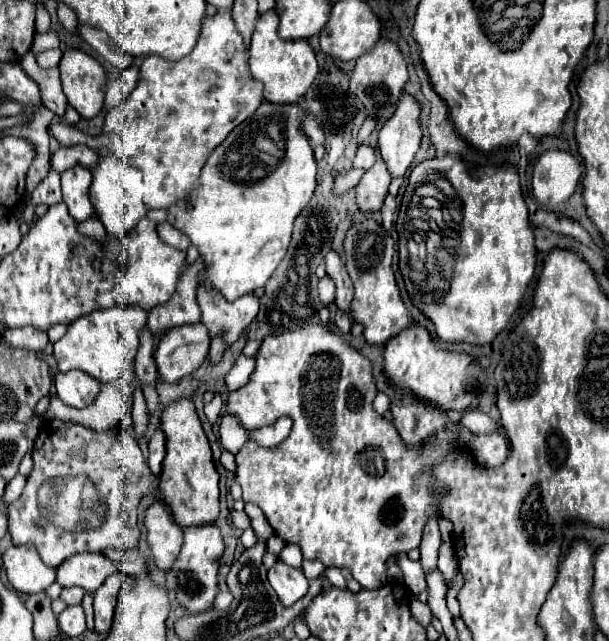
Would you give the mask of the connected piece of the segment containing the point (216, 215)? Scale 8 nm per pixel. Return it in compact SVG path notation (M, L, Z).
M261 103L259 111L235 127L235 131L231 131L231 135L213 151L211 159L207 159L199 191L195 191L195 195L191 195L185 203L169 209L169 223L183 231L199 249L209 265L211 287L219 289L230 302L253 293L269 281L289 247L295 217L313 197L317 187L317 161L313 157L309 137L303 133L305 119L307 111L299 103Z

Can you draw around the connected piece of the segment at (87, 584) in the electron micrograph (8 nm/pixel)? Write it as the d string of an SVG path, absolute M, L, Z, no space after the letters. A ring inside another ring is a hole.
M79 553L61 563L57 569L57 583L61 587L83 587L93 593L115 571L117 565L103 553Z

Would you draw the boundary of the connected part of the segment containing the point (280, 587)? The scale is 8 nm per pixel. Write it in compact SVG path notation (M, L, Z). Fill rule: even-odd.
M279 561L275 567L271 567L267 571L267 577L269 577L269 583L275 589L279 601L285 607L291 607L295 601L299 601L307 593L309 581L303 575L303 569L293 569Z

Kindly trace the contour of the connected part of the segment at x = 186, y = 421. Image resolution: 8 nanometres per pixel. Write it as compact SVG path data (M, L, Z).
M177 399L161 413L161 431L165 433L167 455L159 475L161 497L167 501L175 521L181 527L207 525L219 515L219 473L215 471L211 447L191 399Z

